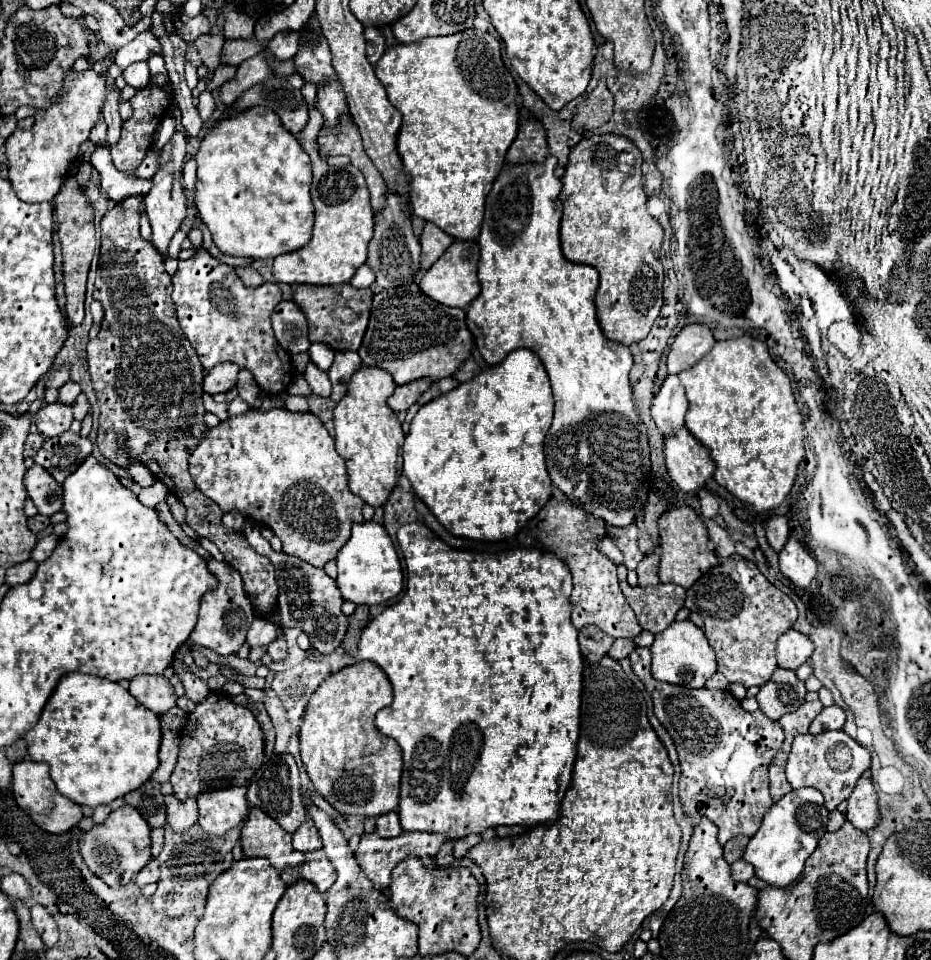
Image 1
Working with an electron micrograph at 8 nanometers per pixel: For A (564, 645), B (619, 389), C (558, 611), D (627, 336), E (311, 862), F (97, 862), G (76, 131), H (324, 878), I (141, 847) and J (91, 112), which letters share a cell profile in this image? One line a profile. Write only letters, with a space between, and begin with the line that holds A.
A C
B
D
E H
F I
G J

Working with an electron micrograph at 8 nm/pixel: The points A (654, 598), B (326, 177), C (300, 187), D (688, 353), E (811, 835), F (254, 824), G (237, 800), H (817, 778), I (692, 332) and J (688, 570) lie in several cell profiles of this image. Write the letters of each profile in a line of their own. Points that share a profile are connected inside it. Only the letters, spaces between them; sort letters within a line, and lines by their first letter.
A
B
C
D I
E
F
G
H
J

